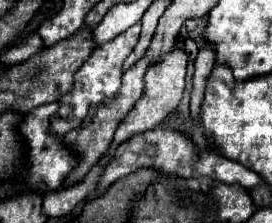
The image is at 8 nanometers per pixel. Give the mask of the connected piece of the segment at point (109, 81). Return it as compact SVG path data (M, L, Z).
M136 22L136 24L130 26L130 28L122 34L114 38L114 40L106 42L104 46L98 46L98 48L96 48L96 64L86 64L86 70L80 70L80 74L76 74L76 98L72 98L72 108L74 108L74 116L76 116L76 118L56 120L56 122L62 122L62 124L52 126L54 132L66 134L68 130L76 128L76 126L84 120L84 116L86 116L86 112L88 112L88 108L90 108L92 104L100 104L102 100L116 96L116 92L120 90L122 64L124 64L124 60L128 58L128 54L134 50L138 38L140 38L140 22Z

